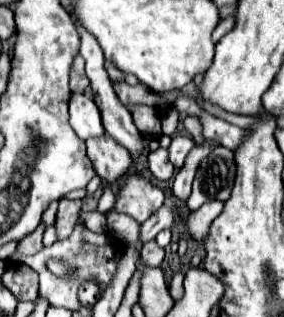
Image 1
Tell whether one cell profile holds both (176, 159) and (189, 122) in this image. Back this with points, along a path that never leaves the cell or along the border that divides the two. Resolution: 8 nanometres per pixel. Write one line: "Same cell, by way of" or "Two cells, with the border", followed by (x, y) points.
Two cells, with the border (184, 132), (192, 137), (196, 145)

